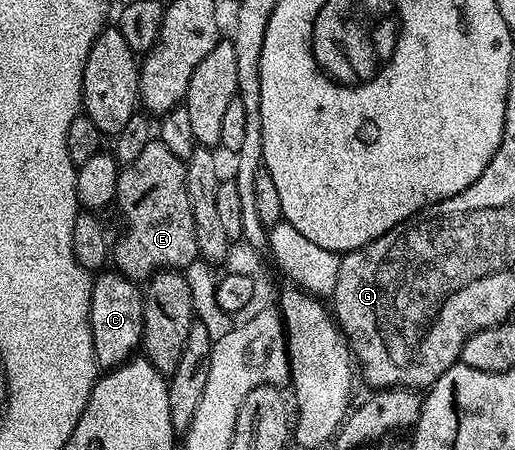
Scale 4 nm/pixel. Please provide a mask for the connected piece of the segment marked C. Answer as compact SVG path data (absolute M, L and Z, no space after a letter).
M104 270L92 281L90 294L90 334L94 338L94 354L101 369L111 370L133 359L132 352L144 339L144 293L141 285L121 272Z

